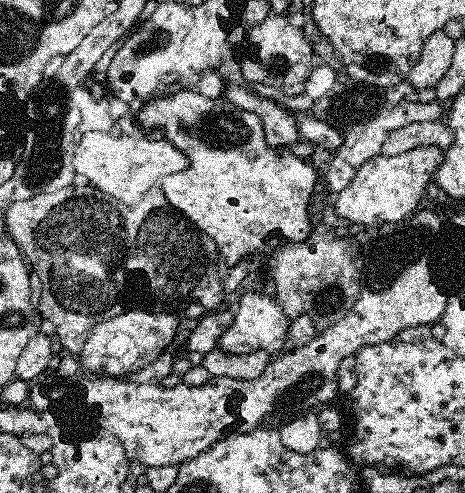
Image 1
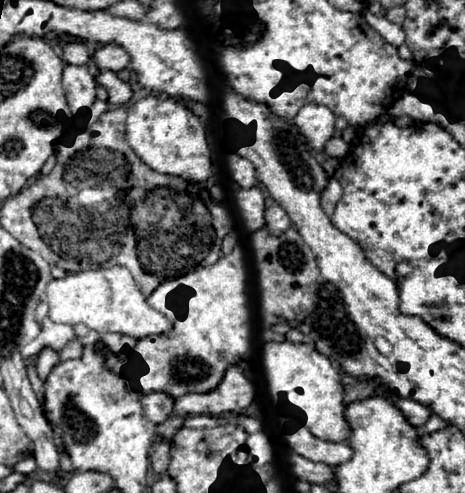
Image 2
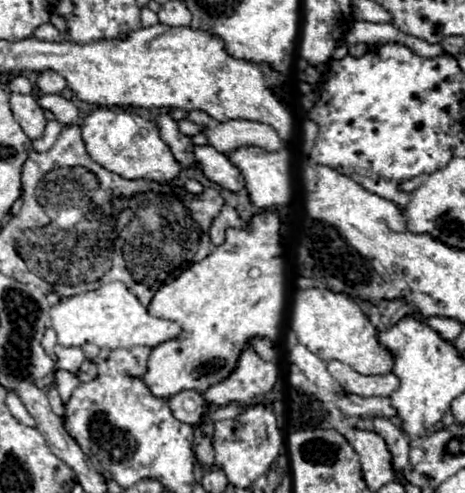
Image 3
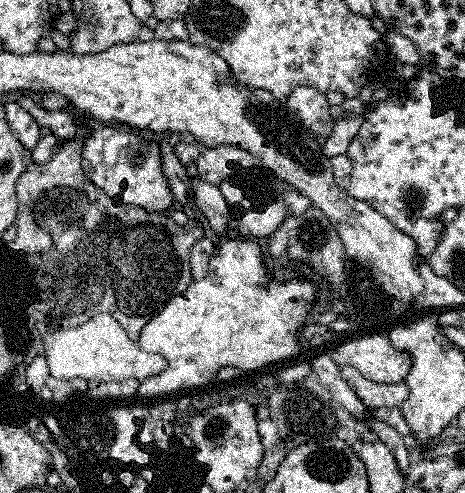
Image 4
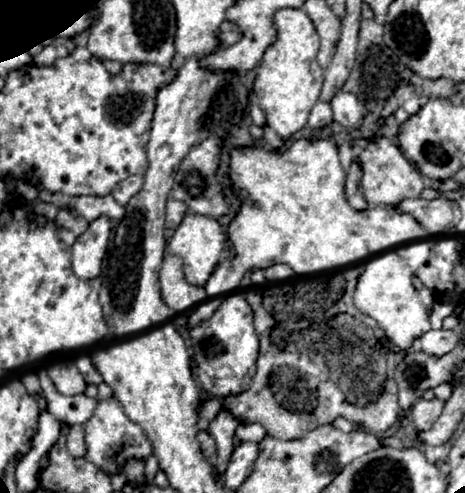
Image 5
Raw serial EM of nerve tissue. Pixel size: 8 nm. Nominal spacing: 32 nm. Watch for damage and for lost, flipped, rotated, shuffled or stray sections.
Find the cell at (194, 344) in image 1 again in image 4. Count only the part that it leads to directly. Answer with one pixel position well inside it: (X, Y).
(241, 318)

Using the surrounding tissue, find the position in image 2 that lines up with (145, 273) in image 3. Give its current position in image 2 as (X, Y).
(153, 266)

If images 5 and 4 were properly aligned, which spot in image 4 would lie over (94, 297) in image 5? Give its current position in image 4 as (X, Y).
(272, 88)

